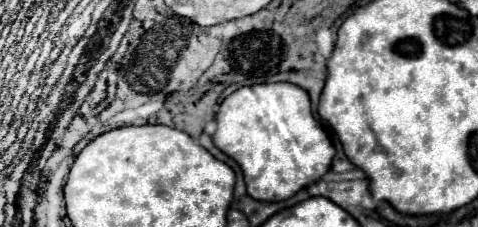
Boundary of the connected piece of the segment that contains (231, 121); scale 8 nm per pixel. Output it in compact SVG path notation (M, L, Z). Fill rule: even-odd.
M261 83L231 93L217 111L213 143L243 169L247 193L257 201L283 201L319 181L331 167L335 149L313 117L305 89L293 83Z

